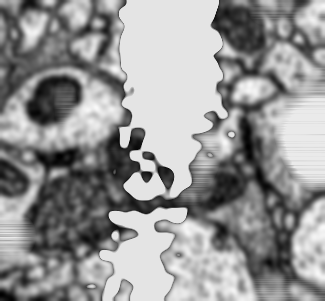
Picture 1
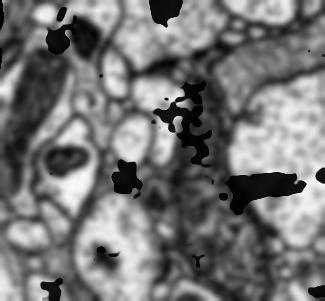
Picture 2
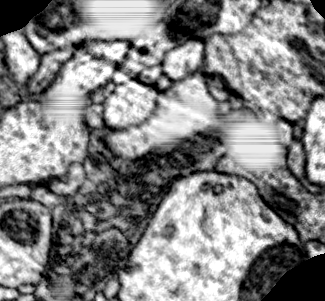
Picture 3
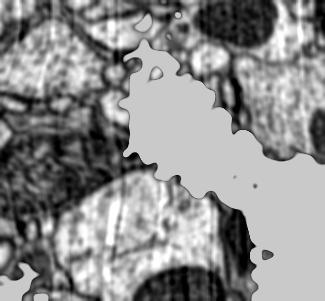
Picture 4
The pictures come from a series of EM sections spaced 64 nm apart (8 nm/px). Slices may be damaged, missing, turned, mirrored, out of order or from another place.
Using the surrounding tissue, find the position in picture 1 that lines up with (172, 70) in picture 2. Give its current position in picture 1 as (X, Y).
(249, 149)

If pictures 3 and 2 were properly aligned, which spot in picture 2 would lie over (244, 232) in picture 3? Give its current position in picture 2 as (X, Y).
(301, 122)

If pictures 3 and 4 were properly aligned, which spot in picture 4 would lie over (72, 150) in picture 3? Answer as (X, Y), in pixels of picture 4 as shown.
(74, 88)

